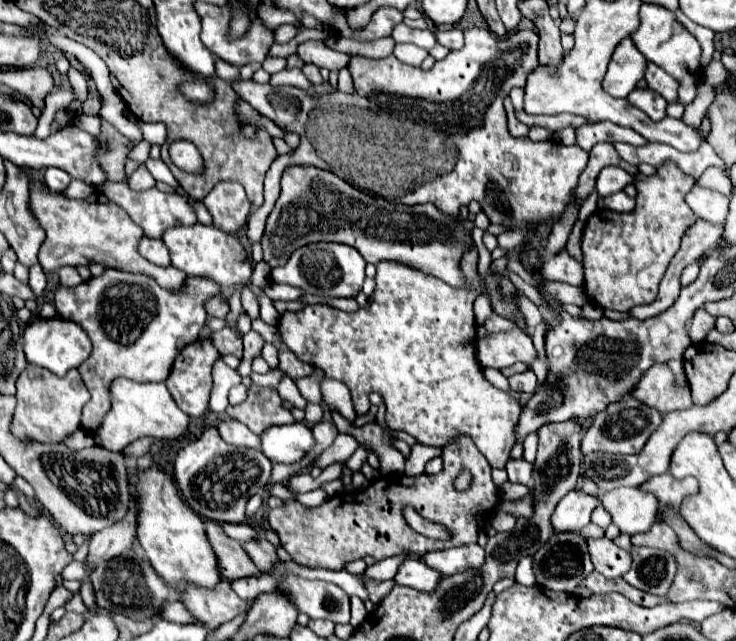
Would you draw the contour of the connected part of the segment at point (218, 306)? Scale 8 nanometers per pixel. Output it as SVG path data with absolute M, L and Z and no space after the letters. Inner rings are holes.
M219 293L219 295L213 295L213 297L205 303L205 311L207 311L207 317L227 319L227 315L229 315L229 303L227 303L227 299Z

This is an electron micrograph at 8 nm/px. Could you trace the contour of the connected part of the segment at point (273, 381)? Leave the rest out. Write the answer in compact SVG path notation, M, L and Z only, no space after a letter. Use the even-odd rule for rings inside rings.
M271 369L271 371L265 373L265 375L251 373L251 379L253 379L253 383L255 383L257 387L273 387L273 389L277 389L277 385L279 385L279 381L281 381L283 377L287 377L287 373L281 373L279 369Z

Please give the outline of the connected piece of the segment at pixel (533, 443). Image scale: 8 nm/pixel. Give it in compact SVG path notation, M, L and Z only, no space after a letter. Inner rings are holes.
M529 433L523 441L523 447L525 447L525 453L523 453L523 459L527 461L535 461L535 453L537 453L537 433Z

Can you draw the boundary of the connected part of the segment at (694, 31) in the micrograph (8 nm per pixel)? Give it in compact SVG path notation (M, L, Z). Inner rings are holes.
M681 11L675 12L676 19L679 23L683 23L685 25L685 29L701 43L701 49L703 49L703 57L701 57L701 65L703 65L703 69L709 65L709 57L713 55L713 31L711 29L705 29L705 27L701 27L701 25L697 25L697 23L693 23L691 19L687 19Z

